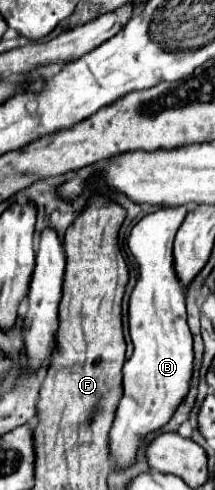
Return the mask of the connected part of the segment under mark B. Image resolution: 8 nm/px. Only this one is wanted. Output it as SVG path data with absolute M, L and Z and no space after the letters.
M163 207L145 215L129 235L129 251L139 265L137 285L129 299L129 333L133 355L123 367L123 399L115 413L115 423L109 433L111 453L119 467L129 467L135 461L141 437L161 429L187 395L193 373L193 337L187 327L185 289L175 273L173 239L181 227L189 207Z

